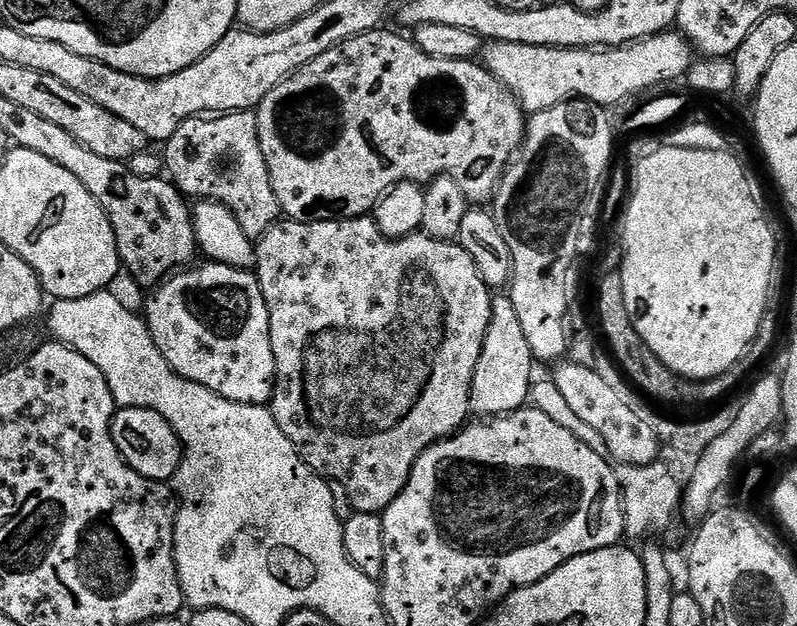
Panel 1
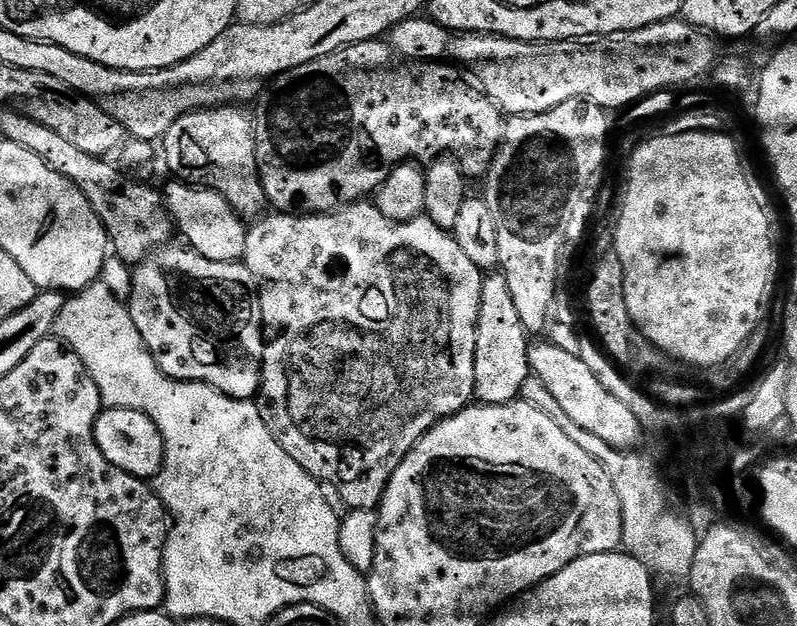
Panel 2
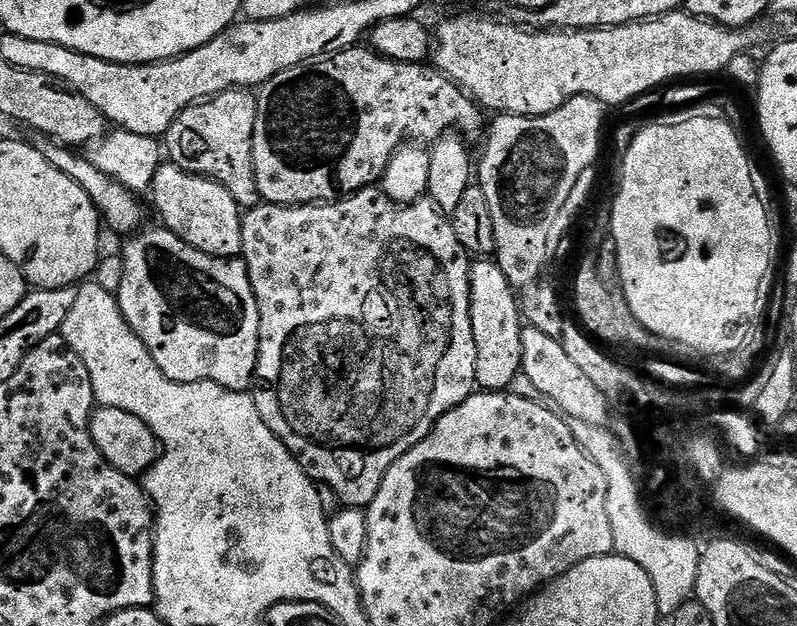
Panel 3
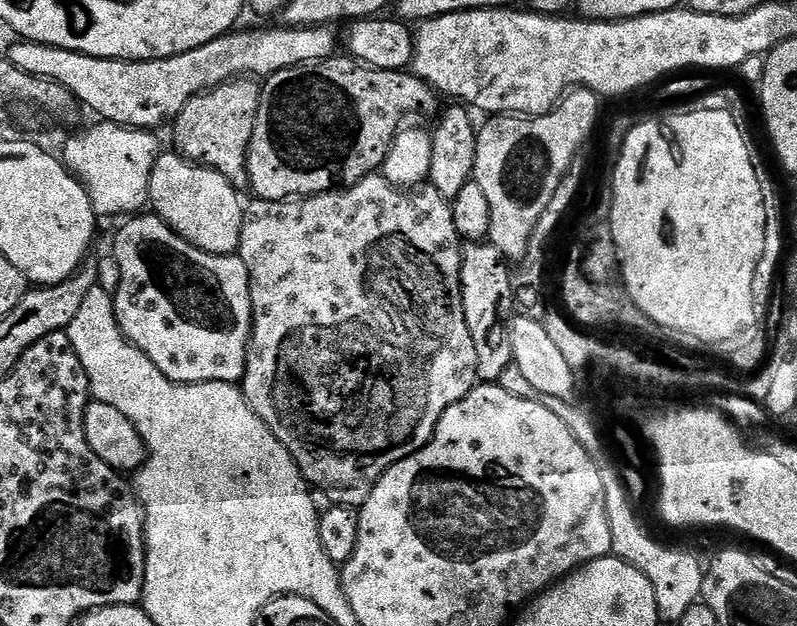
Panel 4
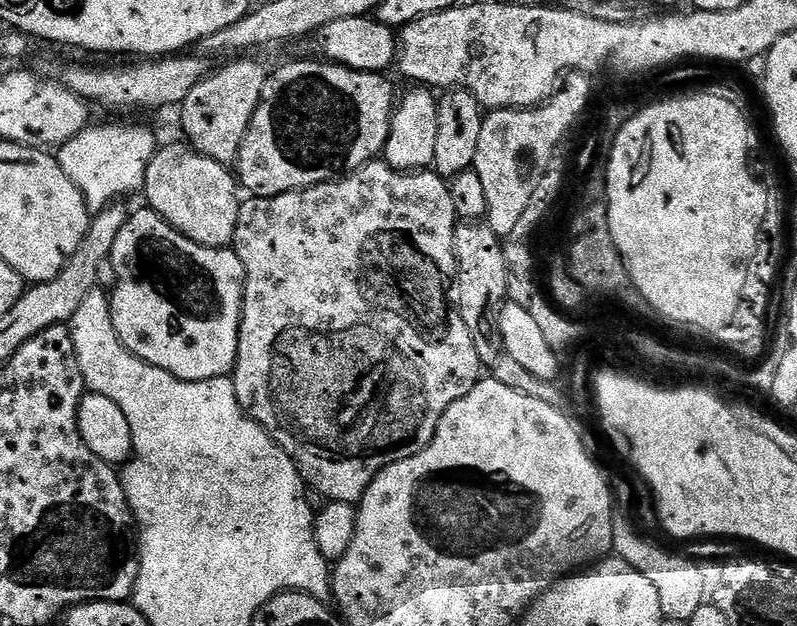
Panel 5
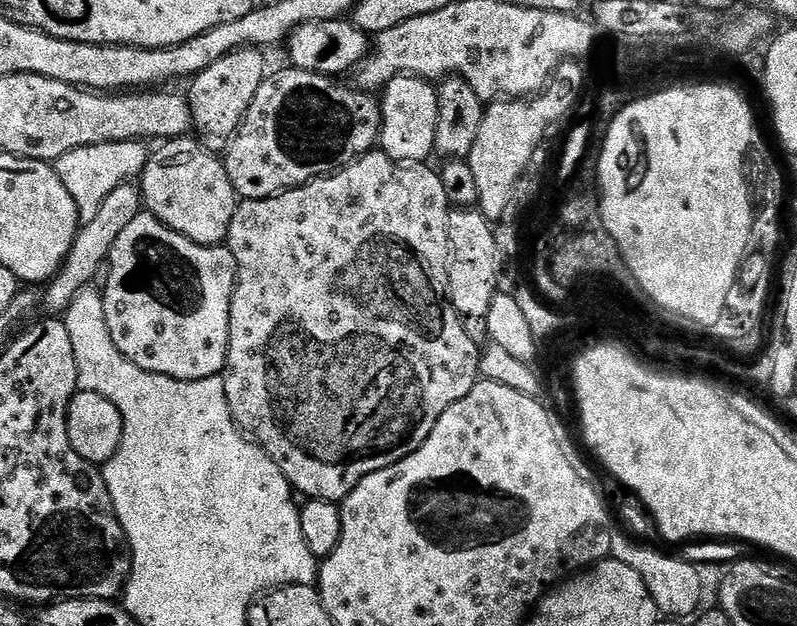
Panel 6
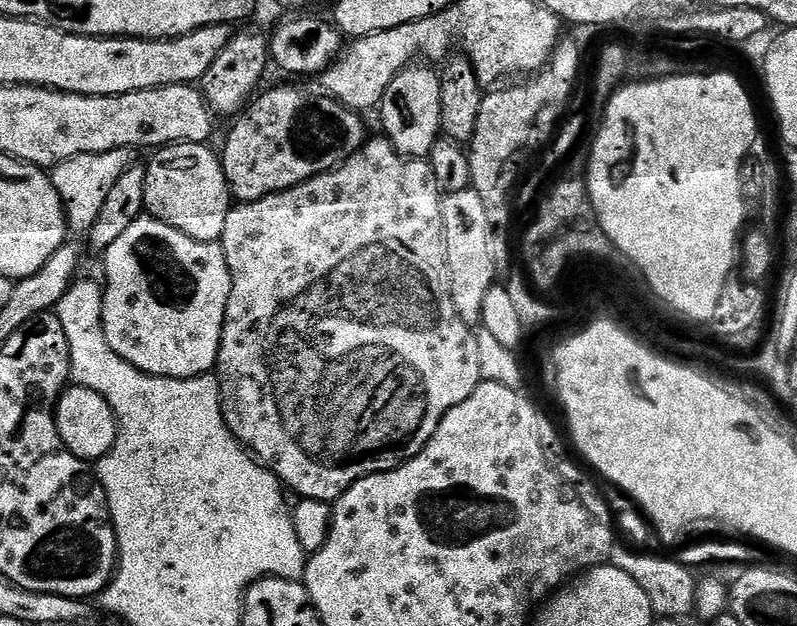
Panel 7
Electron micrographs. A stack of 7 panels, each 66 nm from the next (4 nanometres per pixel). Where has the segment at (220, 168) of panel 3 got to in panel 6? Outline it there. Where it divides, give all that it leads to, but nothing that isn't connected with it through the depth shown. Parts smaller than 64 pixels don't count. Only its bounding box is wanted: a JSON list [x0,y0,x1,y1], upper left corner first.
[186,48,266,153]

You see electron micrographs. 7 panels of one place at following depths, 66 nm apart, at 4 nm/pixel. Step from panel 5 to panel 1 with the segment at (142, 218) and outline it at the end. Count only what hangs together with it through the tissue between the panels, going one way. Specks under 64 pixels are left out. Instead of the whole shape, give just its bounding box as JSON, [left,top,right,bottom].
[142,262,276,405]

